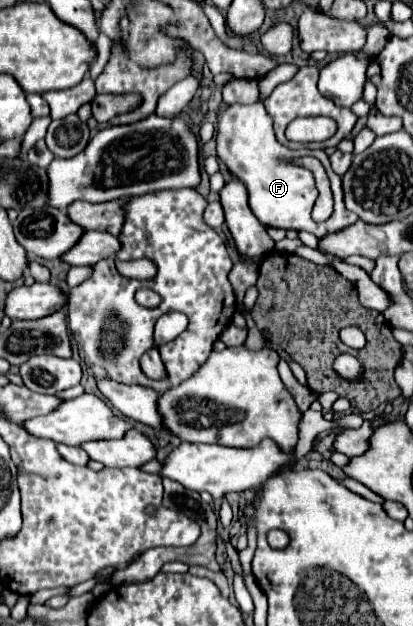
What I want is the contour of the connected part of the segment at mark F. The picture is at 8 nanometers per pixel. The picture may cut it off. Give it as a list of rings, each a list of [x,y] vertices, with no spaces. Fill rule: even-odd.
[[[222,104],[220,112],[218,112],[218,130],[216,130],[216,146],[218,146],[218,158],[226,164],[226,168],[246,186],[248,190],[248,202],[250,202],[250,208],[252,212],[256,214],[256,218],[268,228],[268,226],[274,226],[274,228],[284,228],[284,230],[306,230],[306,232],[312,232],[314,236],[324,236],[324,234],[330,234],[330,232],[336,232],[336,230],[342,230],[350,224],[354,224],[358,220],[356,214],[348,212],[346,206],[344,206],[344,200],[342,200],[342,178],[338,174],[334,174],[334,170],[330,168],[330,164],[326,166],[326,162],[322,160],[322,156],[316,156],[316,154],[310,154],[310,152],[294,152],[286,146],[282,146],[276,136],[274,136],[274,130],[272,130],[272,120],[270,116],[266,114],[264,110],[264,104]],[[296,156],[316,156],[322,166],[326,168],[326,174],[330,178],[330,188],[332,188],[332,194],[334,194],[334,212],[332,216],[326,220],[326,222],[312,222],[310,218],[310,210],[314,206],[314,200],[318,196],[318,190],[316,190],[316,182],[314,182],[314,176],[308,168],[298,168],[298,166],[290,166],[290,164],[284,164],[282,160],[286,158],[296,158]]]

